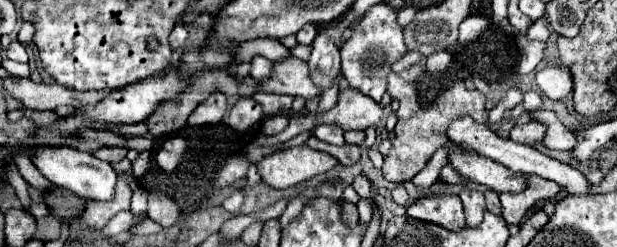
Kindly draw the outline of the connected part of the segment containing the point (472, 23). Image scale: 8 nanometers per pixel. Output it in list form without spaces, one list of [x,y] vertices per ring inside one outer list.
[[[468,16],[462,24],[460,24],[460,42],[470,42],[472,38],[476,38],[484,28],[488,26],[488,18],[482,16]]]

